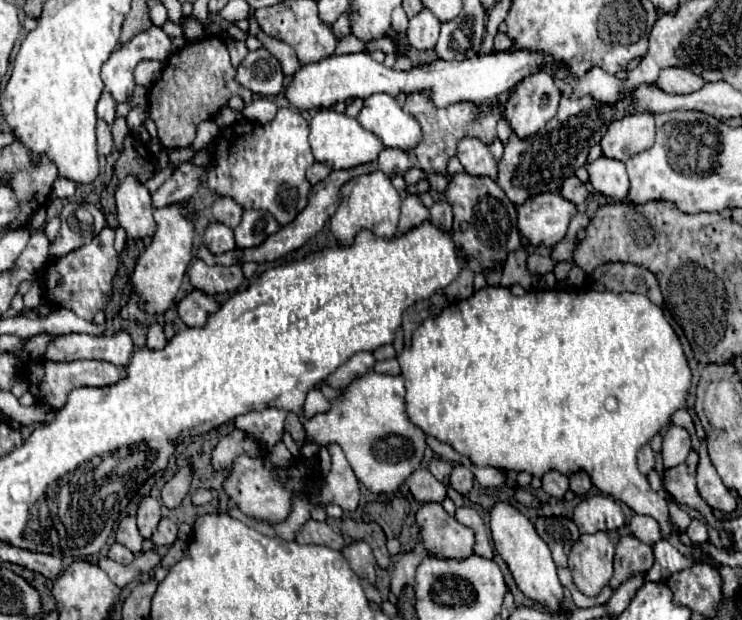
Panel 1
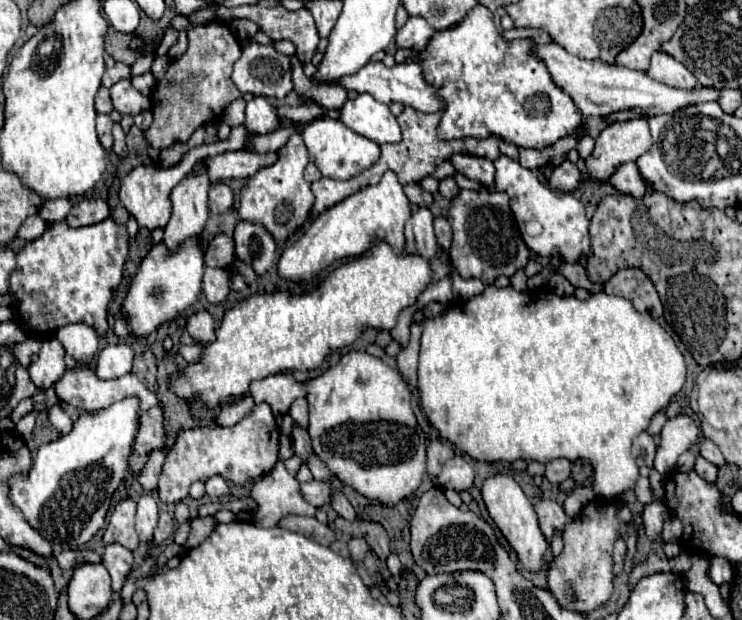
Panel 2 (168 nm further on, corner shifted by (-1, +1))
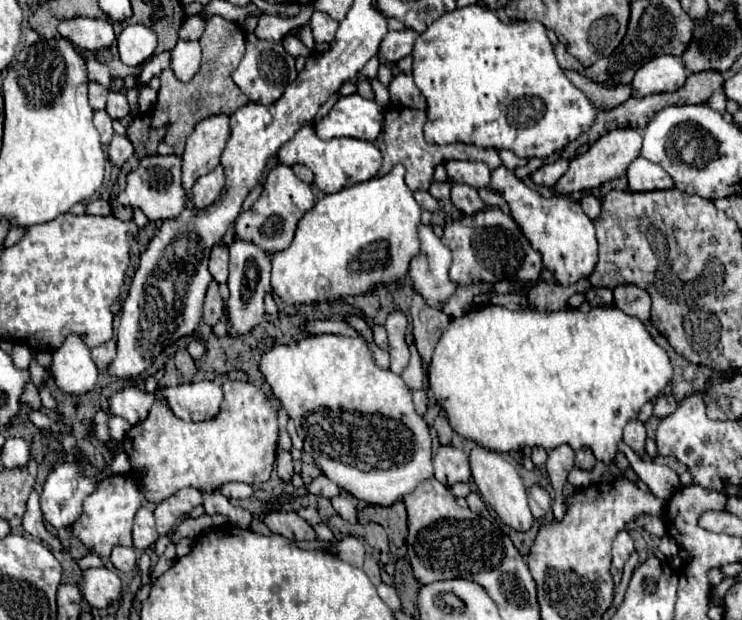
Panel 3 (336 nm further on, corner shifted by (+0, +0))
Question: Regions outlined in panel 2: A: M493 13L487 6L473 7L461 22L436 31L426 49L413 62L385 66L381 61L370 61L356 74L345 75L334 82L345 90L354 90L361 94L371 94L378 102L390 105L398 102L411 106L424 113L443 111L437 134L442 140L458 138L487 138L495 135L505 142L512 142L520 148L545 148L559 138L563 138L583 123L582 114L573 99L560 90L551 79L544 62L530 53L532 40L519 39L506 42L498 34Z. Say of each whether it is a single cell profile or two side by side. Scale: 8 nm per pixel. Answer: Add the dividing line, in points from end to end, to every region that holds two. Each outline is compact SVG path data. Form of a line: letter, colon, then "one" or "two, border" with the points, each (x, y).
A: two, border (415, 60), (420, 63), (424, 78), (437, 87), (444, 100), (443, 111)

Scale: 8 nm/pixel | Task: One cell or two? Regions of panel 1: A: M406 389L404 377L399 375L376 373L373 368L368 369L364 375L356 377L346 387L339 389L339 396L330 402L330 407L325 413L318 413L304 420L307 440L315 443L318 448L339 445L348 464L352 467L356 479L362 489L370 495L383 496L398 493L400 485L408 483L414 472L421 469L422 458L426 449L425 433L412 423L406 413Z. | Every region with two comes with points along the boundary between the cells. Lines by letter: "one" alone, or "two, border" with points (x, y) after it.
A: one

